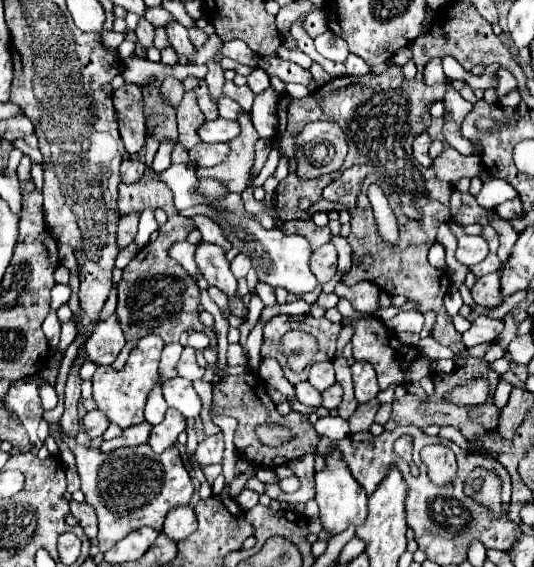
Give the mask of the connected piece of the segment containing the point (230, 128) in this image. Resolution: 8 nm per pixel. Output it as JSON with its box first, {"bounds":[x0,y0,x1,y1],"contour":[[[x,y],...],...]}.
{"bounds":[198,118,240,142],"contour":[[[216,118],[216,120],[206,120],[200,128],[198,128],[198,136],[202,142],[230,142],[240,134],[240,126],[238,122],[232,120],[224,120],[224,118]]]}

